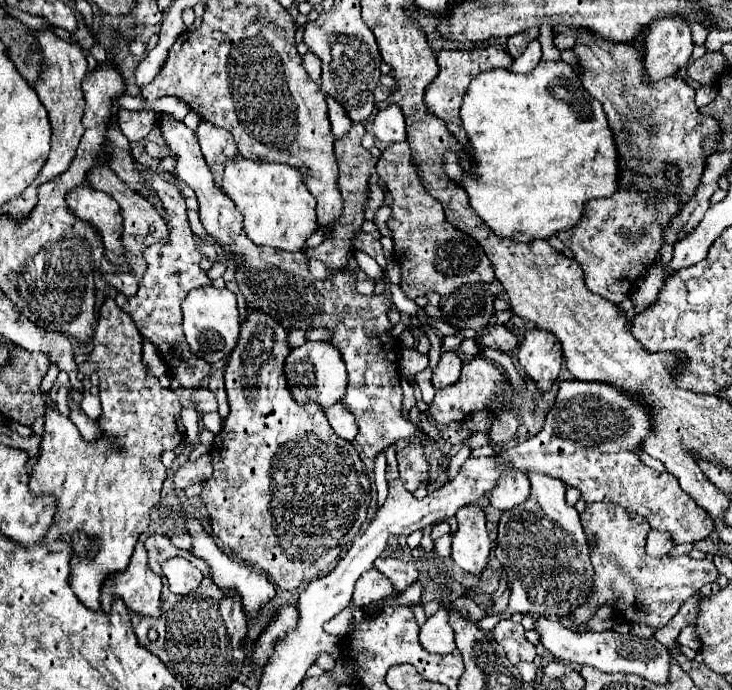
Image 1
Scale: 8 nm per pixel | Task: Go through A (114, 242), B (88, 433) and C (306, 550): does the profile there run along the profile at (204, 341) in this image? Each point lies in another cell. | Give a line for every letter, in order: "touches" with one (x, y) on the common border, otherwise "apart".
A: apart
B: apart
C: touches (236, 343)

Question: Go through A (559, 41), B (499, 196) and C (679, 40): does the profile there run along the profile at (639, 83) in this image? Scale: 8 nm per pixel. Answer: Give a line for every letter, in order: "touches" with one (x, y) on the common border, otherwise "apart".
A: touches (576, 38)
B: touches (608, 124)
C: touches (644, 66)

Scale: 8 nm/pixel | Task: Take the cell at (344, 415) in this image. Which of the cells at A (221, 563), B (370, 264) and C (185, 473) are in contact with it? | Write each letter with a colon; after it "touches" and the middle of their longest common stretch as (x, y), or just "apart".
A: apart
B: apart
C: apart

